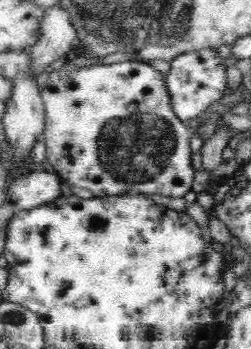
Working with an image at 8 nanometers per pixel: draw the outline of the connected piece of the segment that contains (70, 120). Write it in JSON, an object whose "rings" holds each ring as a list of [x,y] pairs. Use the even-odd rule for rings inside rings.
{"rings":[[[124,61],[112,65],[96,65],[77,68],[71,62],[64,64],[61,69],[50,73],[44,89],[39,93],[45,114],[44,145],[46,145],[47,161],[52,169],[69,185],[76,189],[89,189],[95,197],[124,196],[125,194],[143,193],[144,195],[162,195],[168,199],[182,199],[186,193],[193,189],[195,170],[192,166],[192,146],[190,138],[194,135],[188,123],[180,120],[175,113],[174,106],[166,84],[166,75],[157,71],[151,65],[142,65],[136,61]]]}

